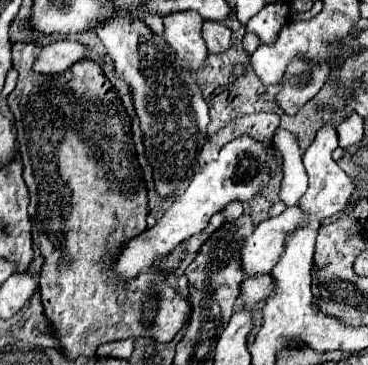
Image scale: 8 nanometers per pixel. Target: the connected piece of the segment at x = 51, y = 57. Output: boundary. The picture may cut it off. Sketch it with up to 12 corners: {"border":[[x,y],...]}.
{"border":[[61,39],[47,43],[33,63],[35,73],[63,73],[85,59],[87,47]]}

